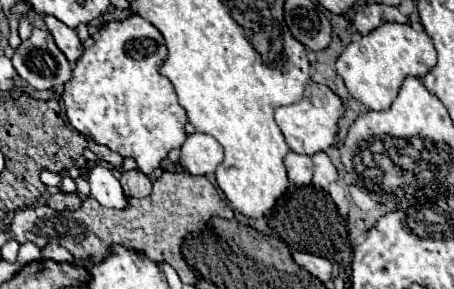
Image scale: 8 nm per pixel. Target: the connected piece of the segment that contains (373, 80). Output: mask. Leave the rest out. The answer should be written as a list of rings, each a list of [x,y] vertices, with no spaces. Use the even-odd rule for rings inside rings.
[[[387,22],[367,36],[353,40],[337,58],[337,72],[353,98],[369,110],[387,110],[399,94],[401,82],[409,76],[423,78],[437,64],[437,54],[431,38],[425,32],[413,30],[409,24]]]

